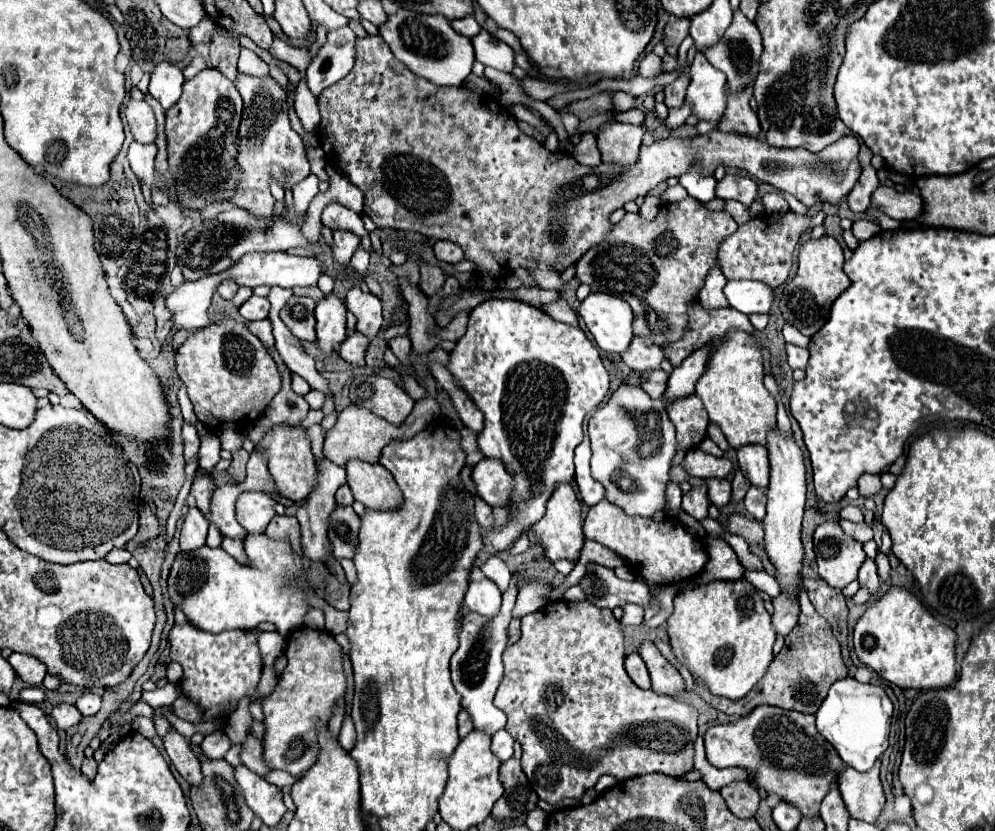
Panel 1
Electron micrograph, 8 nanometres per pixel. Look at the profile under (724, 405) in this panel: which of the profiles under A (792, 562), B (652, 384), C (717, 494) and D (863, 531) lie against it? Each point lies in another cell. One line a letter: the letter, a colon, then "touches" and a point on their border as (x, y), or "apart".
A: touches (767, 435)
B: apart
C: apart
D: apart

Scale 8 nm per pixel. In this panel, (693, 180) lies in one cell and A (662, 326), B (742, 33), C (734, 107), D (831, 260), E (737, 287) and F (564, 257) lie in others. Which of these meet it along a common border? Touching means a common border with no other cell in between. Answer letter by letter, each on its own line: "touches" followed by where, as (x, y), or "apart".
A: touches (696, 199)
B: apart
C: apart
D: apart
E: apart
F: touches (693, 167)

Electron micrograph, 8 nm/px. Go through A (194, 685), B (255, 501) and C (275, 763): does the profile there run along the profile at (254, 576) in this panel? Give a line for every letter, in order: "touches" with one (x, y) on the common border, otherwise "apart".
A: touches (218, 632)
B: touches (255, 533)
C: touches (294, 630)

